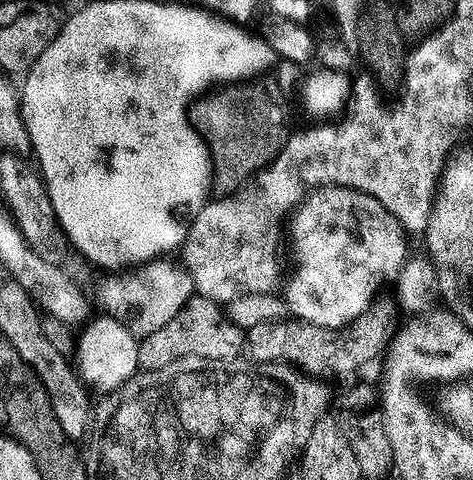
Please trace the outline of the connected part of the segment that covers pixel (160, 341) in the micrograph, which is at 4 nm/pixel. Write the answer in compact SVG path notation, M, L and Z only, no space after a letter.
M191 295L188 303L160 331L141 338L138 342L138 368L150 375L158 375L161 369L182 361L185 357L199 357L204 363L226 363L233 357L243 356L246 334L240 326L229 320L219 302Z

